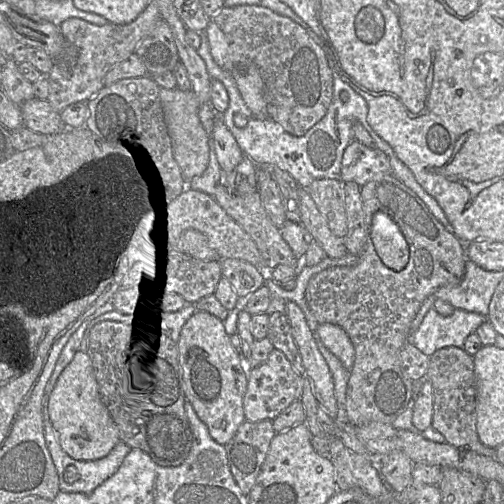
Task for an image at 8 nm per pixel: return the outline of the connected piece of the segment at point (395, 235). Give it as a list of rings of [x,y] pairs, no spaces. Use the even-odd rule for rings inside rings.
[[[378,211],[373,215],[370,235],[383,264],[394,271],[403,270],[409,261],[409,246],[388,214]]]

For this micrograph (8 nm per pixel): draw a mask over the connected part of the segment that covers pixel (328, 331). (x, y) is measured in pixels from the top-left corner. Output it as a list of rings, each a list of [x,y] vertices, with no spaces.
[[[324,323],[319,324],[317,333],[324,346],[350,371],[355,359],[355,350],[345,330],[338,325]]]

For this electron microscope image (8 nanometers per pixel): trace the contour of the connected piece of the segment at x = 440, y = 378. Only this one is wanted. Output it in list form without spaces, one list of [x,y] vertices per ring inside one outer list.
[[[445,347],[429,357],[426,378],[433,388],[433,416],[431,426],[440,432],[446,443],[459,449],[472,450],[495,458],[495,448],[484,445],[476,428],[476,386],[473,356],[464,348]]]

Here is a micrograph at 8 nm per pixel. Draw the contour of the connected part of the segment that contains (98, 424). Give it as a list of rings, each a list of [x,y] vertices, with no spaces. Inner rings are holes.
[[[78,350],[59,376],[50,396],[49,415],[59,444],[75,460],[102,459],[120,441],[118,429],[101,399],[93,365],[87,352]]]

